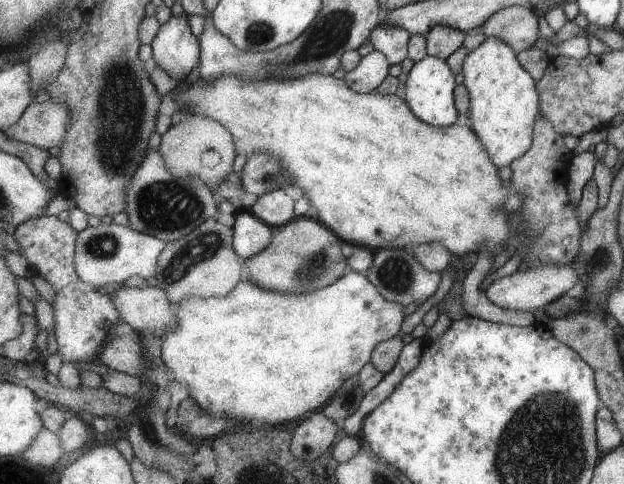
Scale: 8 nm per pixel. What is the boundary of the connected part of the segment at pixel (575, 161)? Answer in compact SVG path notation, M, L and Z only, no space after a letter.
M586 150L571 158L567 170L567 192L570 202L576 206L580 202L584 186L593 178L597 158L594 153Z

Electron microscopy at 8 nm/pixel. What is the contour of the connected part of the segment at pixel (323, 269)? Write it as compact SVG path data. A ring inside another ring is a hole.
M295 217L288 224L276 228L272 242L245 263L250 270L250 282L282 294L308 294L320 290L342 278L346 270L346 258L342 254L340 240L326 225L322 226L316 217L312 220Z

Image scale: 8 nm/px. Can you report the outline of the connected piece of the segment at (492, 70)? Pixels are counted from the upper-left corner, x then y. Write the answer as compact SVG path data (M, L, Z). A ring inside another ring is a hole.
M489 36L468 53L462 65L462 83L470 95L470 128L480 137L492 164L497 167L508 166L530 150L540 112L535 79L519 63L517 54L504 40Z

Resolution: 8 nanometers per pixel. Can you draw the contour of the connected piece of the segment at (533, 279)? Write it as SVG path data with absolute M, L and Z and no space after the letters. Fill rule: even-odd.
M572 263L566 266L540 266L540 268L518 268L514 274L504 276L496 282L492 282L485 290L486 296L492 304L508 310L523 310L526 312L538 310L549 302L565 295L570 288L578 283L578 272L574 270Z

